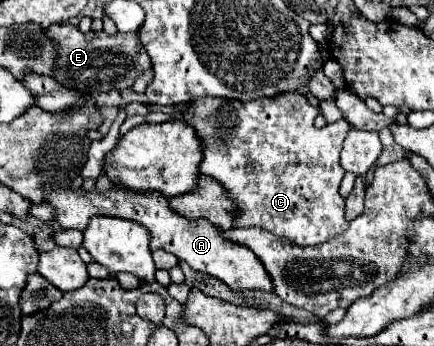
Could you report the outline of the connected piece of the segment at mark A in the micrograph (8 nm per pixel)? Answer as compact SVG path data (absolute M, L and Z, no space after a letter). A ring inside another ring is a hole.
M60 188L60 190L44 190L44 200L54 208L54 220L62 228L76 228L86 230L88 220L92 216L116 216L134 220L148 228L152 234L152 250L166 250L174 254L178 260L184 260L190 264L192 270L210 274L218 280L222 280L232 290L266 290L272 292L272 280L266 274L262 262L250 252L250 248L228 242L222 238L222 230L210 224L208 220L186 220L178 216L178 212L172 212L170 202L160 192L122 192L122 188L108 188L106 192L100 192L92 188L90 192L82 192L82 188Z

